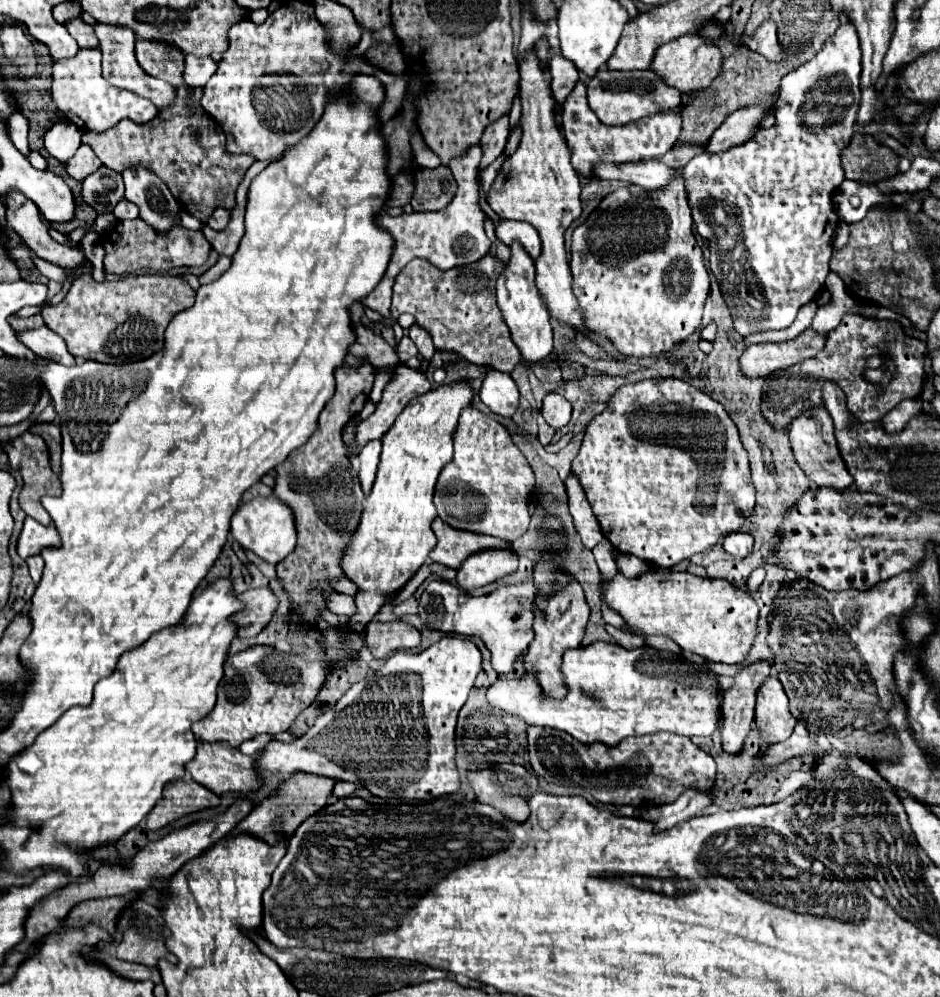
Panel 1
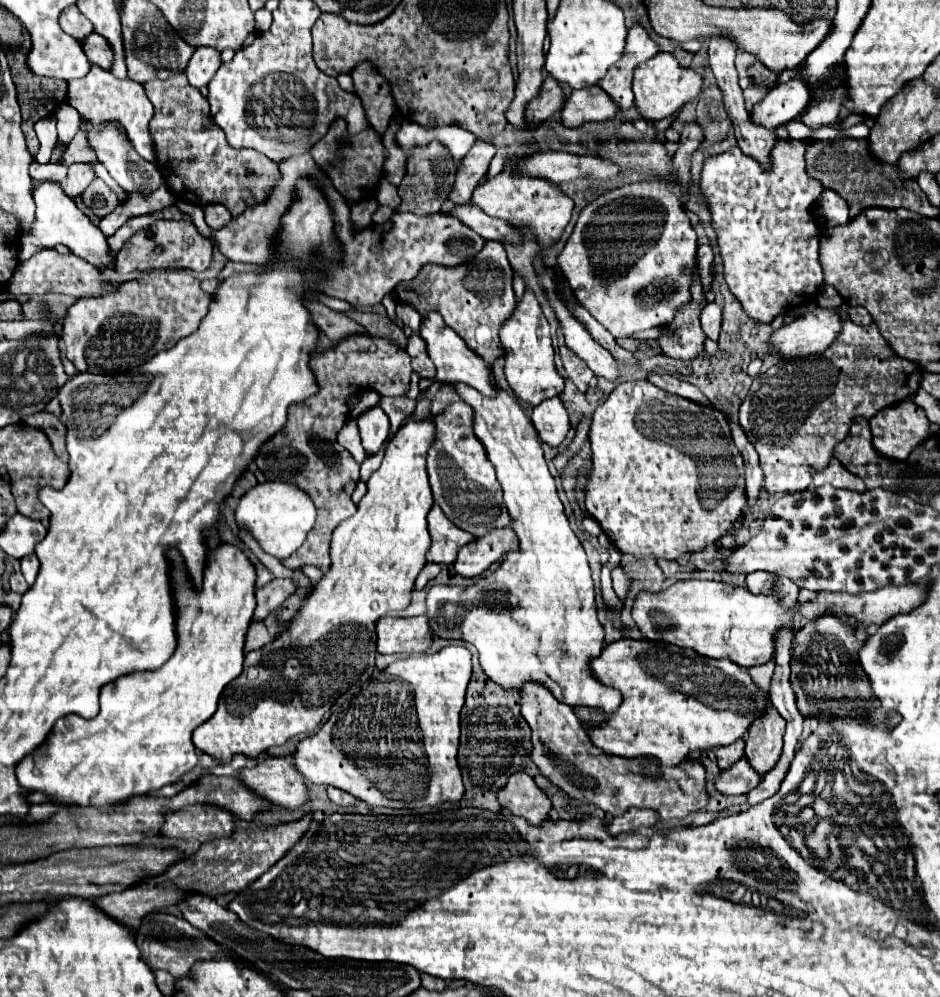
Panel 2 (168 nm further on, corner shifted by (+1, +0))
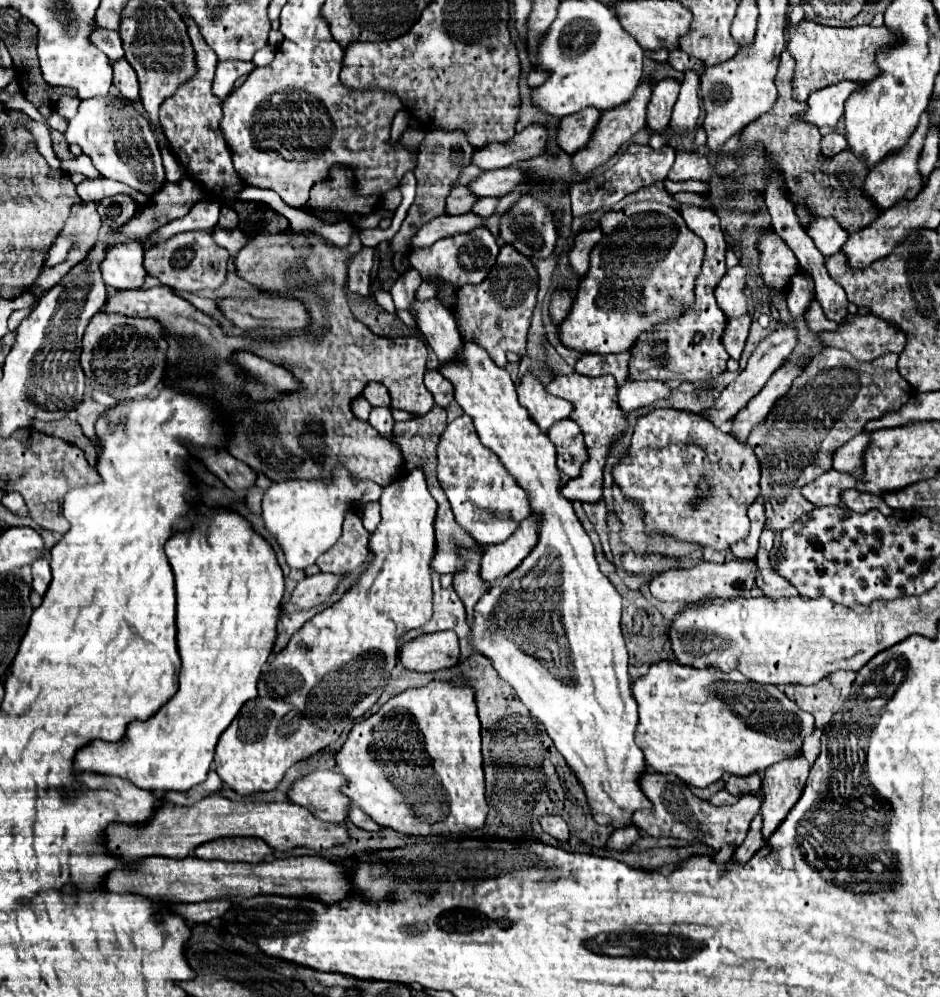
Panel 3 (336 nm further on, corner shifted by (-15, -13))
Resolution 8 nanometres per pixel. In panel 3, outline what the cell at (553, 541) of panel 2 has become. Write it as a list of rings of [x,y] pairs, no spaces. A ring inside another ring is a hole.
[[[474,342],[464,344],[460,362],[442,366],[440,372],[454,384],[454,398],[464,412],[472,416],[480,442],[500,458],[518,486],[524,488],[530,510],[542,515],[538,520],[538,543],[530,552],[534,556],[524,558],[506,578],[496,580],[476,604],[470,628],[470,632],[476,634],[472,646],[490,658],[498,676],[516,690],[530,714],[544,724],[554,746],[586,790],[596,822],[614,824],[616,828],[628,826],[636,810],[650,808],[652,804],[638,786],[646,764],[642,750],[634,742],[638,706],[630,690],[628,652],[620,630],[620,594],[600,572],[594,546],[572,502],[560,492],[556,446],[518,402],[510,374],[498,368]],[[534,566],[538,566],[538,570],[532,580],[528,571]],[[488,628],[496,628],[500,634],[488,634]],[[568,650],[570,676],[554,676],[552,670],[556,670],[556,666],[560,666],[560,674],[568,670]],[[540,660],[544,660],[550,670]]]

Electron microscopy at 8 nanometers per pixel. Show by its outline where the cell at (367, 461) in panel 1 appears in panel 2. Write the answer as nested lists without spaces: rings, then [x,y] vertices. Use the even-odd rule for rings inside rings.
[[[376,405],[358,417],[358,429],[364,449],[368,453],[376,453],[388,437],[388,429],[390,429],[388,415],[380,409],[380,405]]]

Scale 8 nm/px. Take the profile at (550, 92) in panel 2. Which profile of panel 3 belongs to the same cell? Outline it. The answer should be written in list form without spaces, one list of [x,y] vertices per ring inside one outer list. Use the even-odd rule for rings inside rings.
[[[530,124],[520,134],[512,138],[512,142],[500,142],[496,146],[484,146],[484,150],[476,150],[472,156],[472,164],[482,170],[508,168],[512,164],[522,164],[526,160],[534,160],[546,152],[548,128],[544,124]]]

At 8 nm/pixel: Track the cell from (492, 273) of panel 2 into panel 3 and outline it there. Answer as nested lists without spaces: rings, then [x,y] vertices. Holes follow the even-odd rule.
[[[514,246],[500,248],[498,260],[492,266],[488,278],[480,284],[466,284],[456,290],[456,302],[450,308],[458,318],[458,330],[464,340],[482,346],[496,366],[508,364],[506,352],[524,354],[526,336],[532,322],[532,310],[536,306],[538,274],[532,262],[522,256]]]

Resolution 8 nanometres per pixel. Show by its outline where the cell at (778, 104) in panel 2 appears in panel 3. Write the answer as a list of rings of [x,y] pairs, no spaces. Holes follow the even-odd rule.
[[[838,82],[836,86],[828,86],[824,90],[816,90],[810,94],[806,106],[808,110],[802,114],[804,122],[814,126],[836,126],[836,122],[844,114],[844,102],[856,90],[856,82]]]

